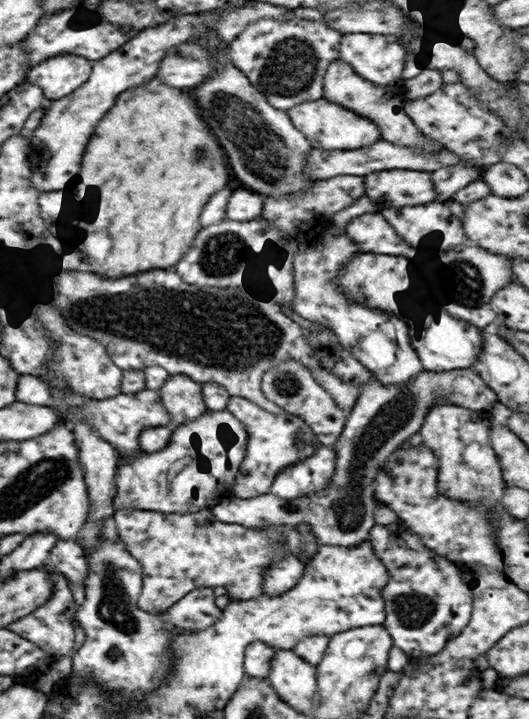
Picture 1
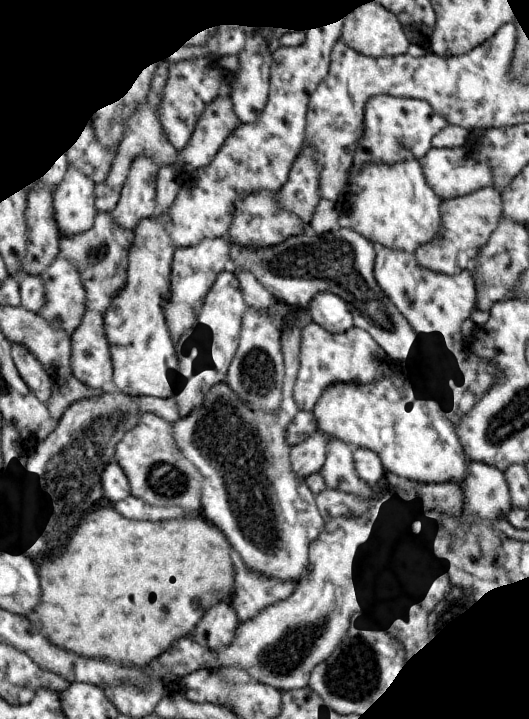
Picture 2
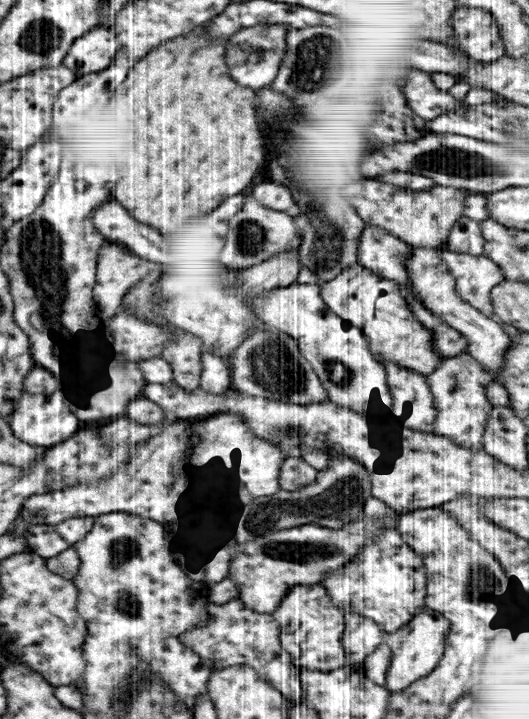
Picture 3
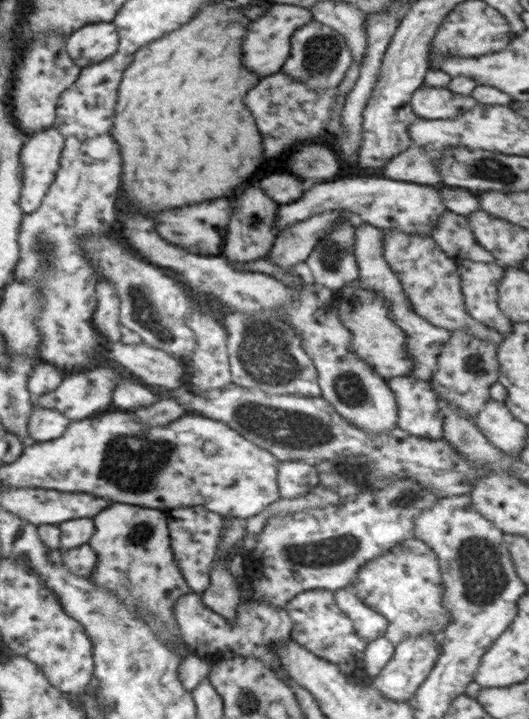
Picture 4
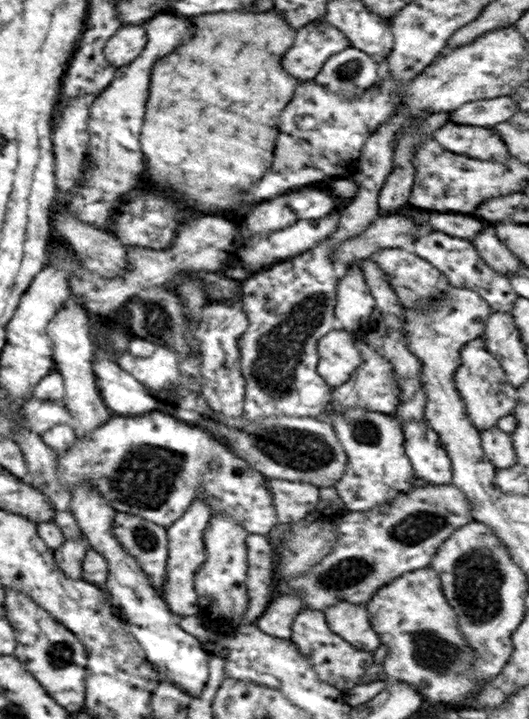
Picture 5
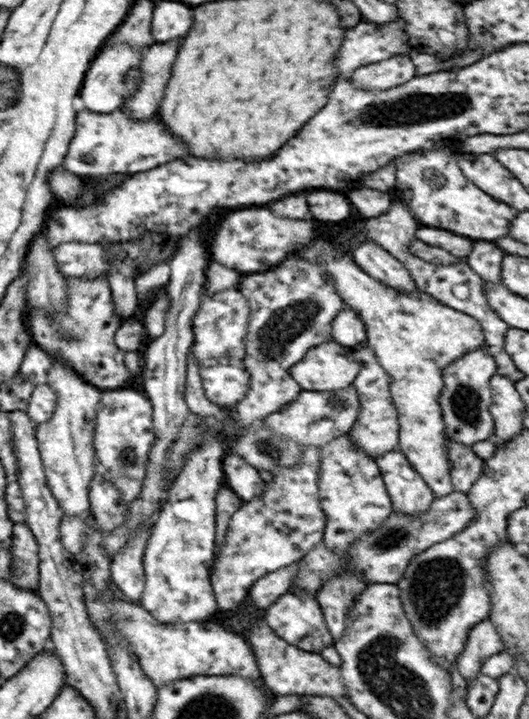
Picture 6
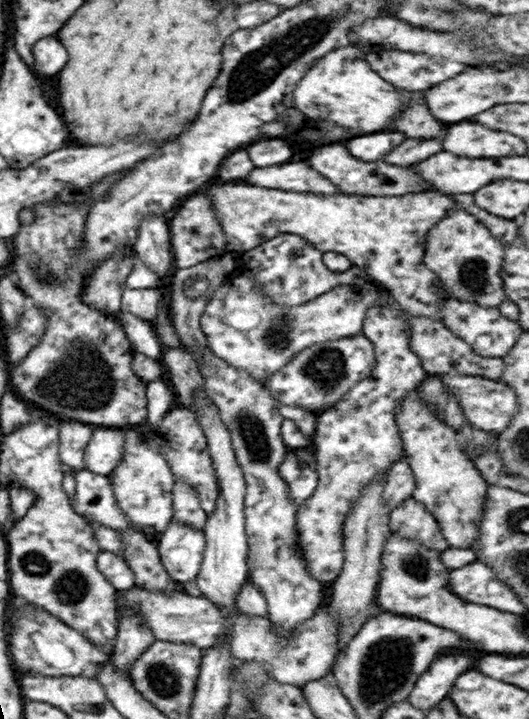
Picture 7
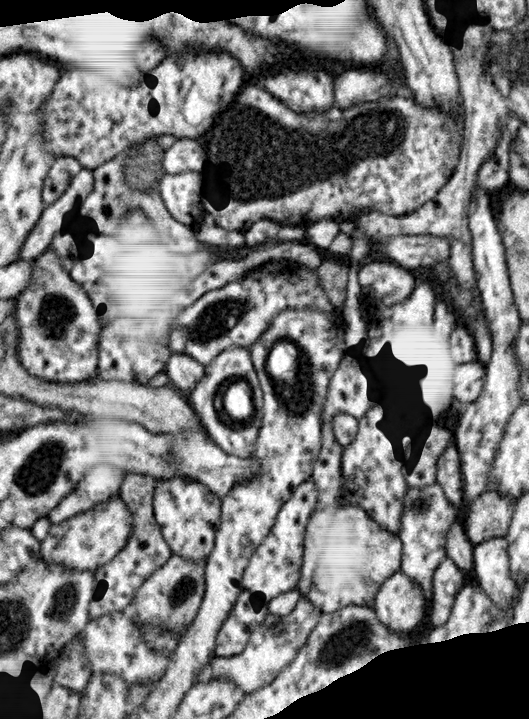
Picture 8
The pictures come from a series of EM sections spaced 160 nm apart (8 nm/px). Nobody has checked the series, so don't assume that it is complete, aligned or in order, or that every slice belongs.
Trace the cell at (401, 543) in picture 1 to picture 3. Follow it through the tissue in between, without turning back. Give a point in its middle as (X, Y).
(417, 649)

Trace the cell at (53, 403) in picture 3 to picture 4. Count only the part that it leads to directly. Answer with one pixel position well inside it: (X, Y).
(45, 425)

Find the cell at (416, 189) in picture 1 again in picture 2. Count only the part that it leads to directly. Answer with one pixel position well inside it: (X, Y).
(40, 384)

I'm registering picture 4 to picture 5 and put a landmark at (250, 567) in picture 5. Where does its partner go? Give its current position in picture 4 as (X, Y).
(252, 547)

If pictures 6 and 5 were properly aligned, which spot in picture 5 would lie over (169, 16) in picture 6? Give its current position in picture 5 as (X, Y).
(137, 33)

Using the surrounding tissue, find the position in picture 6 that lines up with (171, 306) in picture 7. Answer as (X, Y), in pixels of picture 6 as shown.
(181, 297)

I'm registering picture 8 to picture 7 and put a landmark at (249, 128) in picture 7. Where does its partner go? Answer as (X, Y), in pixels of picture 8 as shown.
(486, 360)

